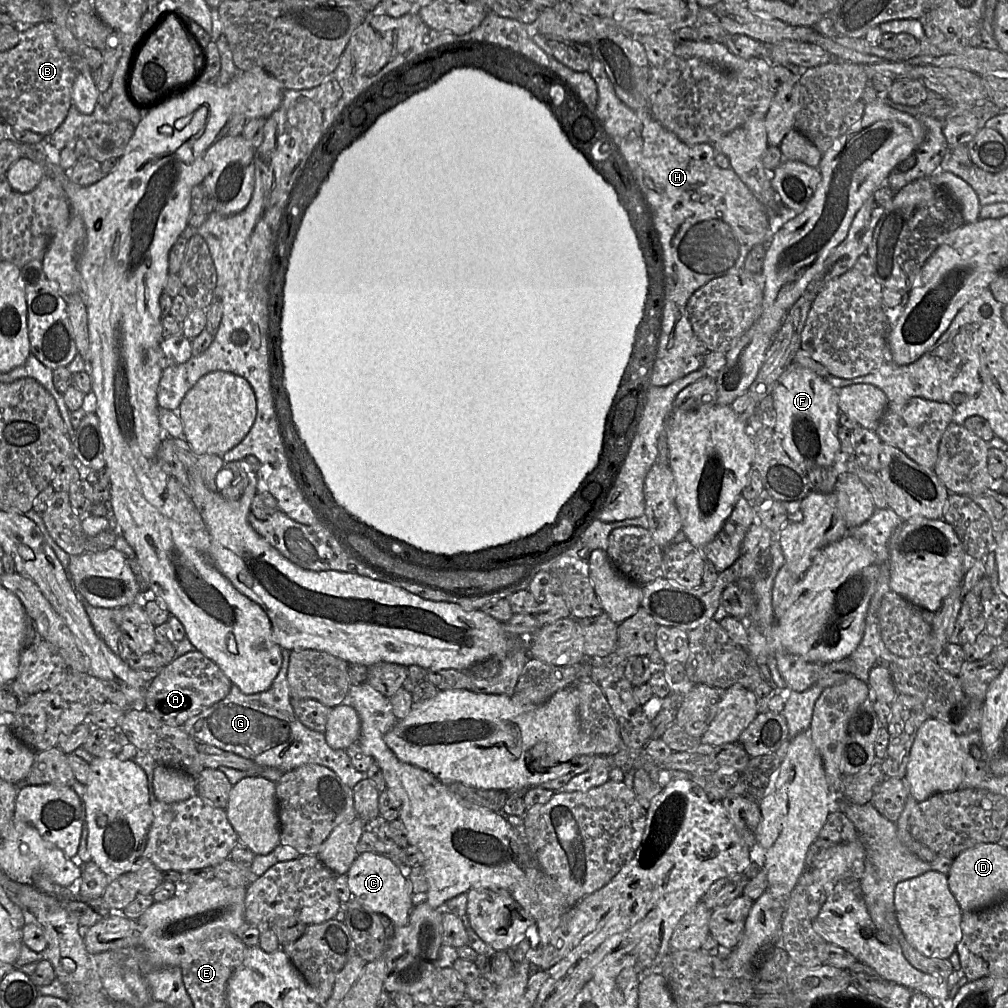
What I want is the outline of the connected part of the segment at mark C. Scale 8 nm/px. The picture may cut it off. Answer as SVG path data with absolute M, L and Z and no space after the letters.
M372 852L359 854L348 871L347 885L353 898L368 910L389 917L394 928L408 923L414 892L409 879L390 859Z

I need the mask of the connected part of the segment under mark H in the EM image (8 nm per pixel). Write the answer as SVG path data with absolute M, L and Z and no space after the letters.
M593 57L590 63L588 72L596 82L598 89L598 103L596 107L597 116L603 121L608 132L611 133L614 140L620 147L623 155L625 156L633 174L637 178L642 190L645 192L649 203L652 206L655 225L659 233L660 241L663 246L665 256L665 272L667 277L667 290L666 299L663 312L662 332L659 344L659 351L655 361L653 374L651 377L651 385L653 386L666 386L679 378L682 378L690 372L696 371L703 367L704 357L709 351L705 344L698 338L693 331L689 316L686 309L686 304L691 295L700 287L709 281L722 277L725 275L737 273L744 269L745 259L750 250L758 244L767 244L775 230L775 223L772 218L767 214L763 205L755 198L749 188L741 181L737 174L731 169L721 169L717 166L714 160L715 147L709 143L699 143L689 145L678 138L676 134L664 128L658 121L656 121L650 111L636 111L628 107L616 94L613 85L608 78L606 71L601 62Z

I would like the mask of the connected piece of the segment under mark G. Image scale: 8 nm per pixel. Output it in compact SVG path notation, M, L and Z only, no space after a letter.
M282 649L281 668L268 690L247 695L232 684L224 699L191 717L182 727L199 743L214 746L283 773L306 764L326 766L353 789L359 781L366 778L366 773L357 771L344 750L332 749L327 744L324 733L307 728L294 713L287 681L289 653L290 651Z

